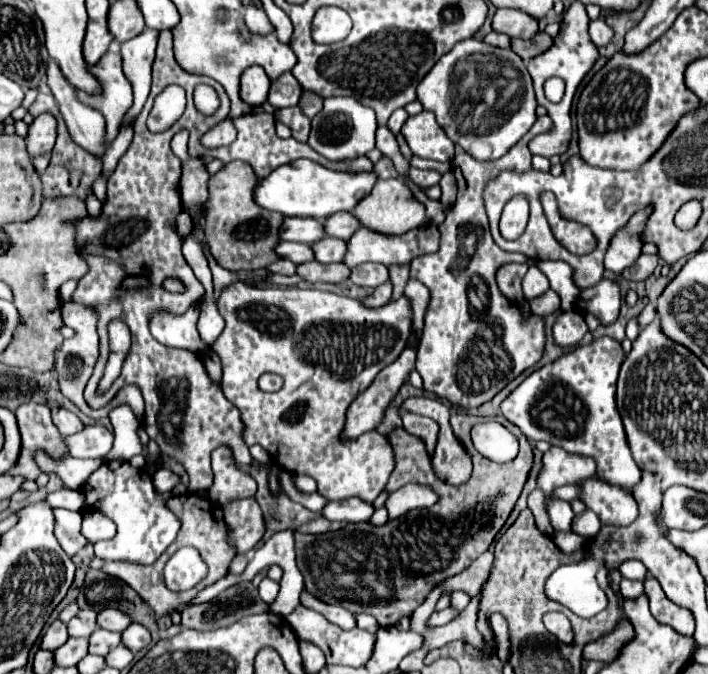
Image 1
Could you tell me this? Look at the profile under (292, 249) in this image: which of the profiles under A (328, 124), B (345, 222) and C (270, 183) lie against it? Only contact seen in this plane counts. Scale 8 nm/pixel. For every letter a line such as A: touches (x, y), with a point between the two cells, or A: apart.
A: apart
B: apart
C: apart

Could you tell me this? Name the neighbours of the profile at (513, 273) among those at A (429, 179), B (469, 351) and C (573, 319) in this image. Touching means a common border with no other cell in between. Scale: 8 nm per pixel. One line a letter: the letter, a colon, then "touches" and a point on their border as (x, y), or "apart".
A: apart
B: touches (499, 288)
C: apart

